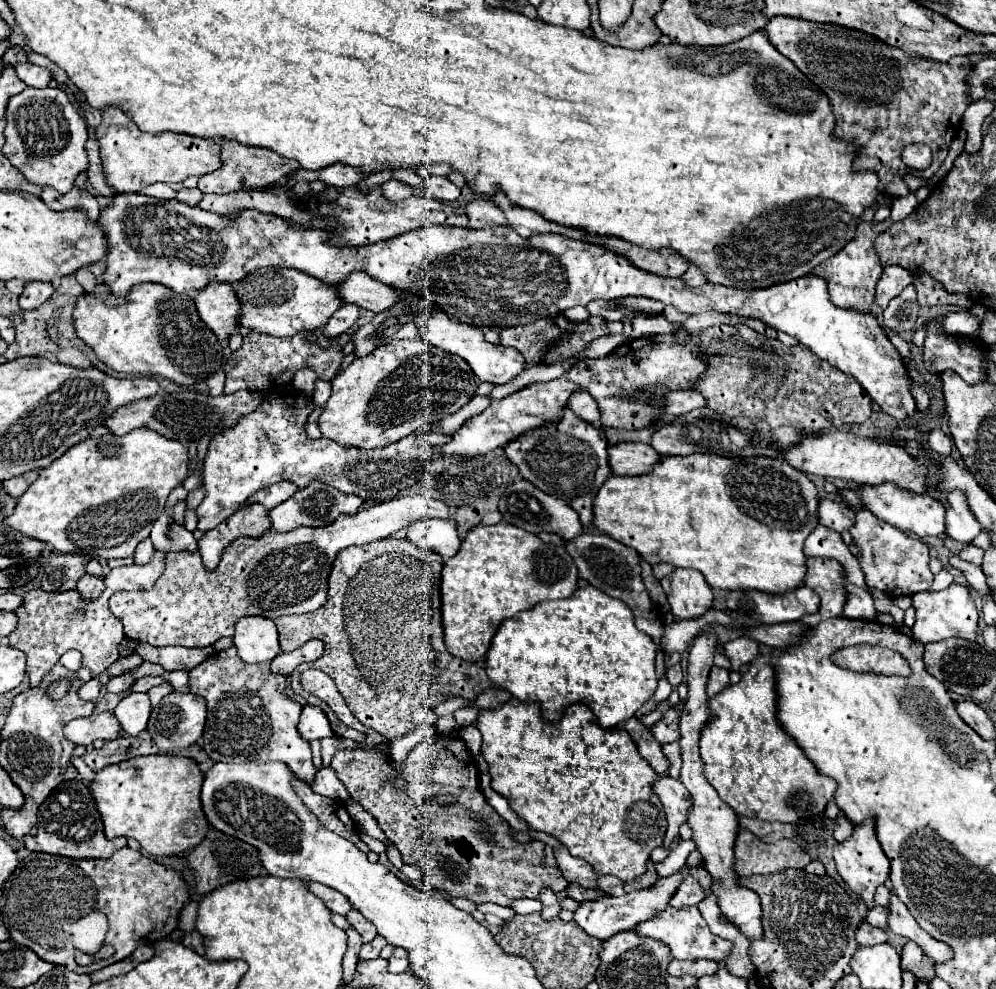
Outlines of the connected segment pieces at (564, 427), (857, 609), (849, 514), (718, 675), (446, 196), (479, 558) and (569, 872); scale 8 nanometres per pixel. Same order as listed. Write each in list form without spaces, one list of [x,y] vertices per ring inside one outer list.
[[[564,407],[560,421],[546,421],[544,425],[518,435],[504,447],[504,451],[506,457],[518,465],[524,479],[532,481],[544,493],[560,497],[572,505],[584,527],[592,525],[594,497],[602,483],[614,475],[608,463],[608,441],[604,429],[580,419],[574,411]]]
[[[846,583],[846,589],[848,589],[848,601],[846,601],[846,607],[844,607],[844,615],[850,617],[850,619],[874,621],[878,611],[874,607],[872,595],[868,591],[856,587],[856,585],[850,585],[850,583]]]
[[[822,499],[820,501],[820,523],[824,527],[832,527],[838,533],[850,531],[854,525],[854,511],[838,501],[830,501],[830,499]]]
[[[714,665],[710,671],[710,677],[708,677],[708,685],[706,685],[708,697],[714,697],[716,693],[720,693],[726,685],[728,685],[728,669]]]
[[[448,177],[426,179],[424,193],[432,199],[442,199],[442,201],[456,201],[460,197],[460,189]]]
[[[498,523],[492,527],[474,527],[468,531],[466,539],[460,545],[460,551],[444,561],[442,567],[442,627],[444,627],[444,643],[446,649],[464,661],[476,663],[482,661],[490,649],[490,641],[496,635],[500,623],[508,617],[514,617],[520,611],[534,607],[546,599],[564,599],[576,591],[578,583],[578,569],[572,557],[566,553],[562,545],[550,545],[538,539],[532,533],[526,533],[520,527],[510,523]]]
[[[566,847],[554,849],[554,853],[556,853],[556,859],[558,859],[558,869],[562,871],[562,875],[568,881],[576,881],[582,887],[600,889],[598,887],[598,873],[592,869],[592,865],[588,861],[578,859],[578,857],[572,857]]]

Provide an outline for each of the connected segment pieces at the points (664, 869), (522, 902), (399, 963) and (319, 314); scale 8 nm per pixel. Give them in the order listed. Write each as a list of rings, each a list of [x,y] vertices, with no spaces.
[[[692,839],[681,841],[664,861],[656,864],[658,876],[667,877],[676,873],[685,865],[689,853],[695,849],[696,845]]]
[[[517,899],[510,905],[518,914],[530,914],[542,910],[542,904],[536,899]]]
[[[394,949],[394,955],[388,961],[388,969],[392,973],[400,973],[400,971],[408,971],[408,951],[406,949]]]
[[[282,267],[256,269],[248,273],[242,281],[236,281],[232,287],[242,305],[238,325],[272,337],[288,337],[306,329],[322,327],[332,317],[332,313],[342,305],[336,293],[332,293],[330,285],[296,269]]]

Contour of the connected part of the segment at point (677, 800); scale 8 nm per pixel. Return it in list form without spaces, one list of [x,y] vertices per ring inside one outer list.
[[[658,775],[652,789],[658,795],[668,819],[668,829],[664,837],[664,845],[668,847],[672,839],[678,835],[678,827],[684,823],[684,817],[688,813],[688,805],[692,803],[692,799],[688,789],[678,779],[672,779],[670,775]]]

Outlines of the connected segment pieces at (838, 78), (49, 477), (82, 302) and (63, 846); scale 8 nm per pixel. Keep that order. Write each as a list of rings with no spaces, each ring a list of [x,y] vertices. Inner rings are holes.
[[[772,17],[766,25],[766,35],[770,43],[800,71],[816,83],[832,101],[832,109],[836,113],[836,135],[844,139],[854,139],[858,145],[858,157],[856,157],[856,169],[874,169],[880,177],[880,193],[888,197],[902,197],[908,195],[910,189],[902,181],[906,173],[914,173],[922,179],[930,179],[940,165],[944,163],[948,155],[948,147],[952,139],[960,131],[960,121],[970,99],[970,89],[966,77],[972,73],[972,65],[967,56],[952,57],[947,62],[932,61],[926,57],[908,55],[906,51],[898,47],[890,47],[884,41],[834,23],[812,23],[806,19],[794,19],[794,17]],[[922,143],[932,149],[932,169],[924,171],[912,171],[902,161],[902,151],[906,145]]]
[[[136,429],[124,437],[106,433],[102,437],[90,437],[68,449],[50,467],[40,471],[40,477],[18,499],[12,515],[4,523],[24,537],[44,541],[54,547],[56,553],[92,555],[104,559],[130,557],[136,545],[150,535],[152,521],[164,511],[170,491],[180,485],[188,475],[188,449],[158,435],[152,429]]]
[[[100,283],[92,295],[80,297],[74,309],[74,323],[78,329],[78,337],[92,347],[96,357],[106,363],[110,369],[128,373],[128,375],[160,375],[176,385],[188,387],[200,381],[206,381],[212,373],[216,373],[224,365],[222,343],[218,337],[200,321],[196,307],[192,305],[192,295],[176,293],[158,283],[142,283],[136,285],[124,299],[114,297]]]
[[[72,779],[62,781],[58,789],[54,789],[44,803],[38,809],[38,831],[36,835],[24,835],[24,845],[30,851],[44,851],[44,853],[56,853],[64,857],[100,857],[108,859],[114,851],[126,845],[124,837],[106,839],[104,835],[104,823],[100,817],[100,811],[96,809],[96,801],[92,797],[90,787],[84,781]]]

